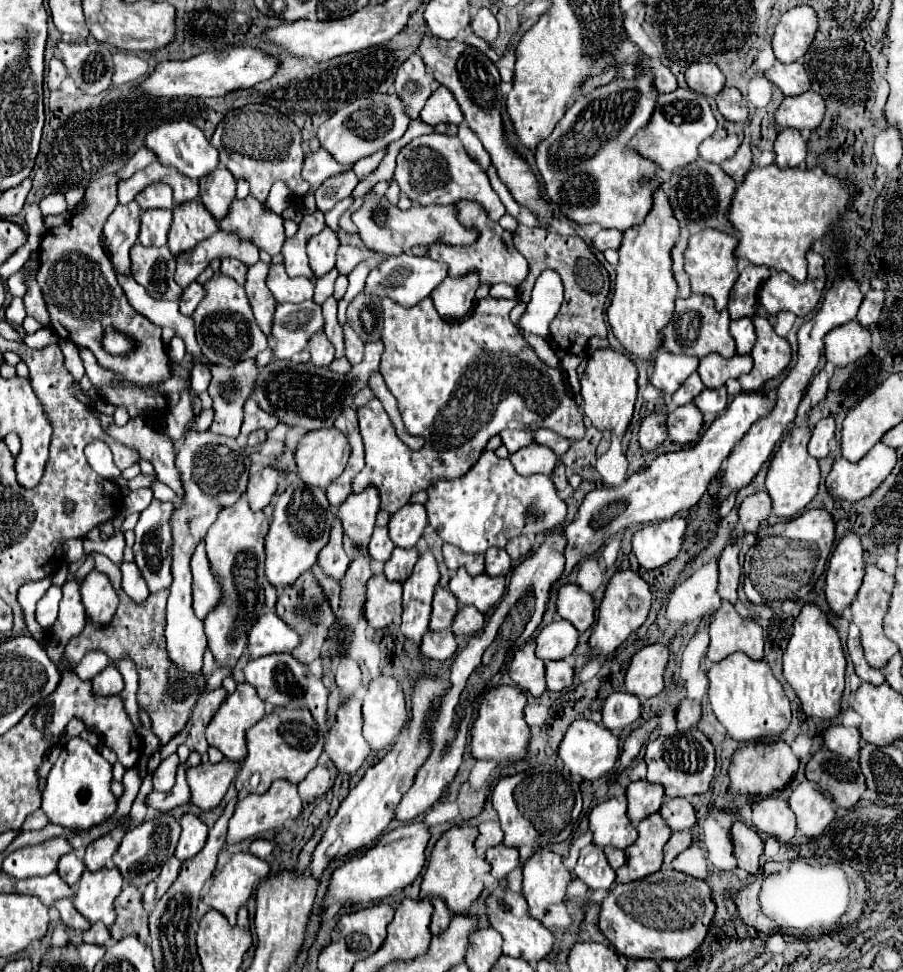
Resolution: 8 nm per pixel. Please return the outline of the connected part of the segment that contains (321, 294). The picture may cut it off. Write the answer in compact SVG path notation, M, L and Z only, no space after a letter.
M332 268L328 274L320 276L316 280L316 294L314 294L314 300L318 304L322 304L332 292L334 292L334 280L338 278L338 268Z

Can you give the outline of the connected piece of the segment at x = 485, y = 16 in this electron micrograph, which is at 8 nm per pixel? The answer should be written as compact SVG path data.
M480 8L476 12L476 16L470 22L470 28L472 28L474 34L478 34L488 44L492 44L492 40L498 34L498 22L496 22L496 18L492 16L492 12L488 8Z

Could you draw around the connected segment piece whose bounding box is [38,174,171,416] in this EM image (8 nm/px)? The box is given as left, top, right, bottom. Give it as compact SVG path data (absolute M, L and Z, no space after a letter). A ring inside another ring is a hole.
M106 174L100 178L92 178L86 190L86 208L72 216L70 222L60 228L50 230L40 244L40 268L38 268L38 284L42 288L42 296L46 308L50 312L50 322L56 334L64 340L74 340L78 346L84 346L94 352L100 366L110 368L126 378L120 388L100 388L100 396L116 406L128 408L130 416L144 414L148 410L166 410L166 398L156 394L152 388L170 376L171 360L164 352L162 344L162 328L154 326L146 316L138 314L130 302L122 286L116 280L116 272L108 260L108 254L102 244L102 226L110 212L116 208L116 174ZM112 326L120 334L132 338L134 346L124 356L110 354L102 340L104 330Z

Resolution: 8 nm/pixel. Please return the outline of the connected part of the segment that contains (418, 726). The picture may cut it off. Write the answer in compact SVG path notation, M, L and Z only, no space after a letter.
M424 676L424 678L416 680L414 694L412 694L412 720L398 736L394 748L378 764L368 768L364 778L342 800L336 816L330 820L330 826L324 832L324 838L318 842L318 846L312 852L308 874L316 882L320 882L324 870L328 868L328 864L332 860L346 858L346 856L354 854L356 850L370 846L390 824L392 810L388 806L400 802L402 794L410 788L410 782L414 780L418 766L422 766L422 762L426 760L426 754L430 754L430 742L426 742L422 722L426 722L426 714L430 712L430 708L434 708L434 702L436 702L438 694L442 694L442 690L446 690L446 678Z

